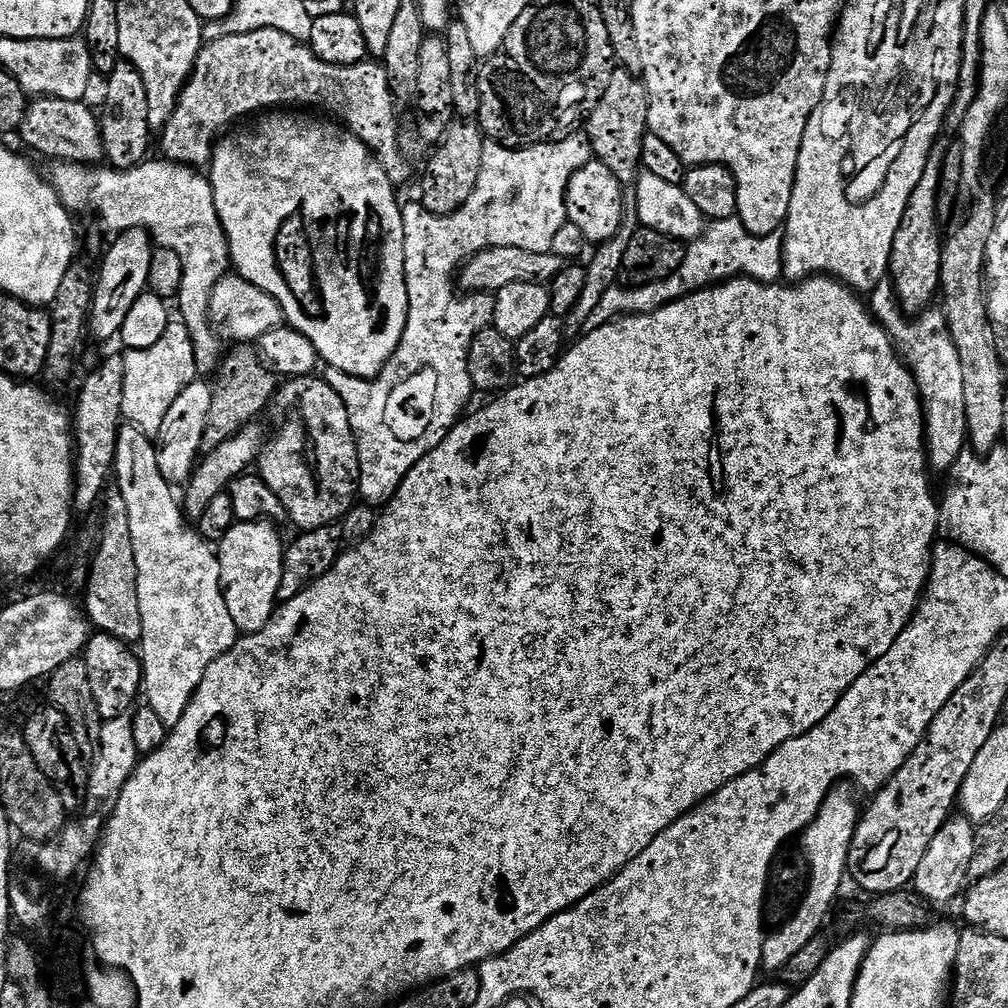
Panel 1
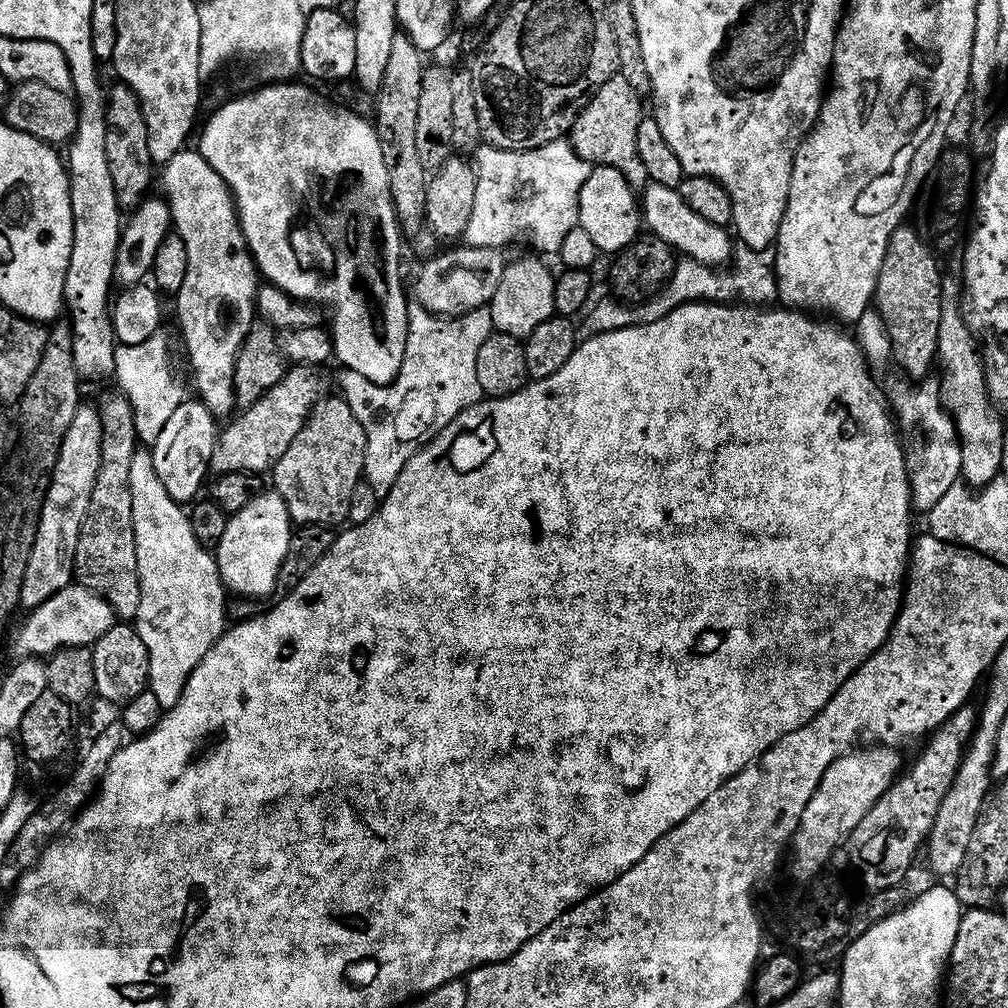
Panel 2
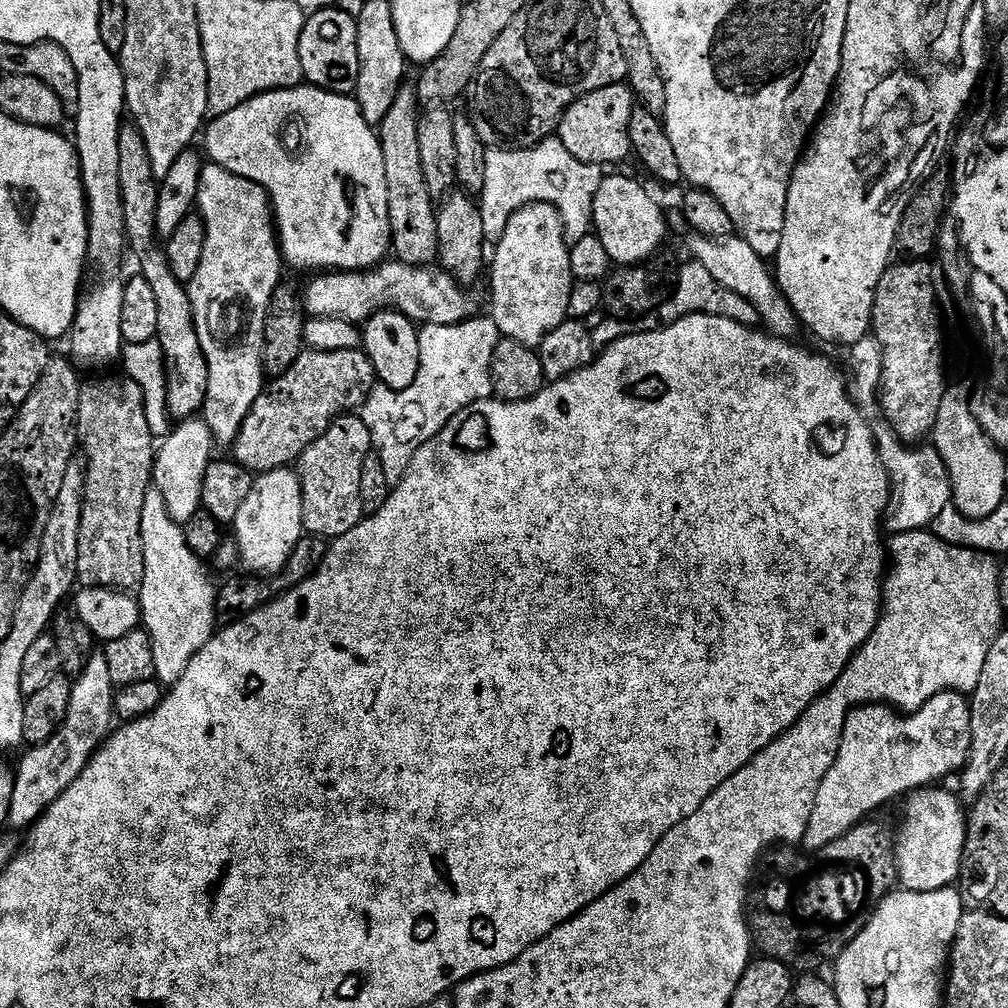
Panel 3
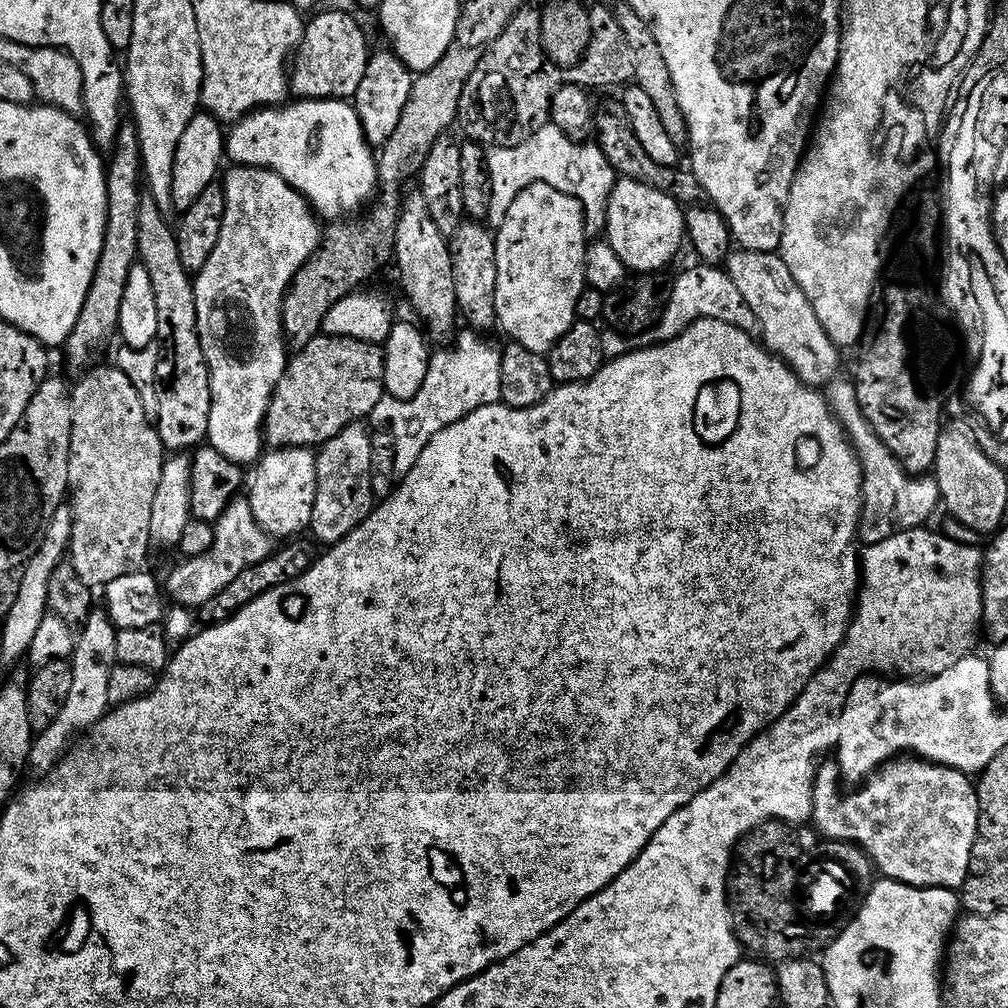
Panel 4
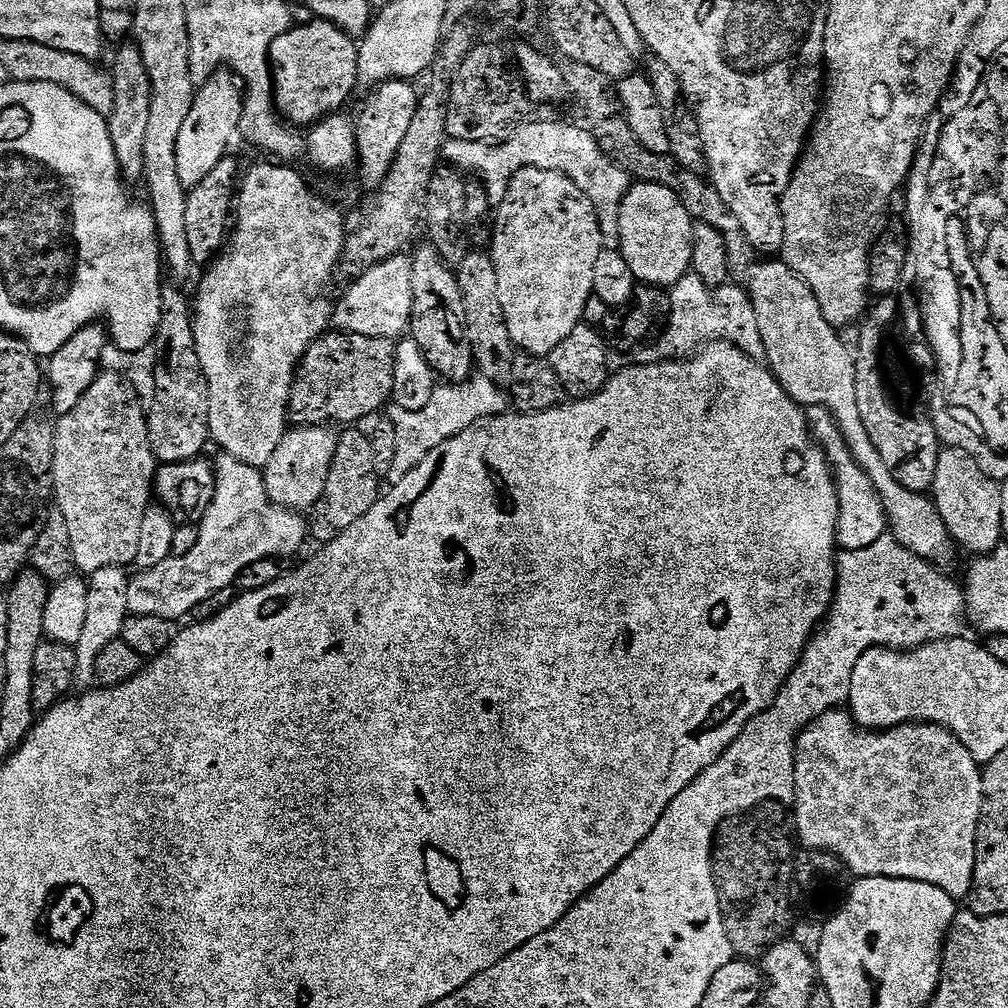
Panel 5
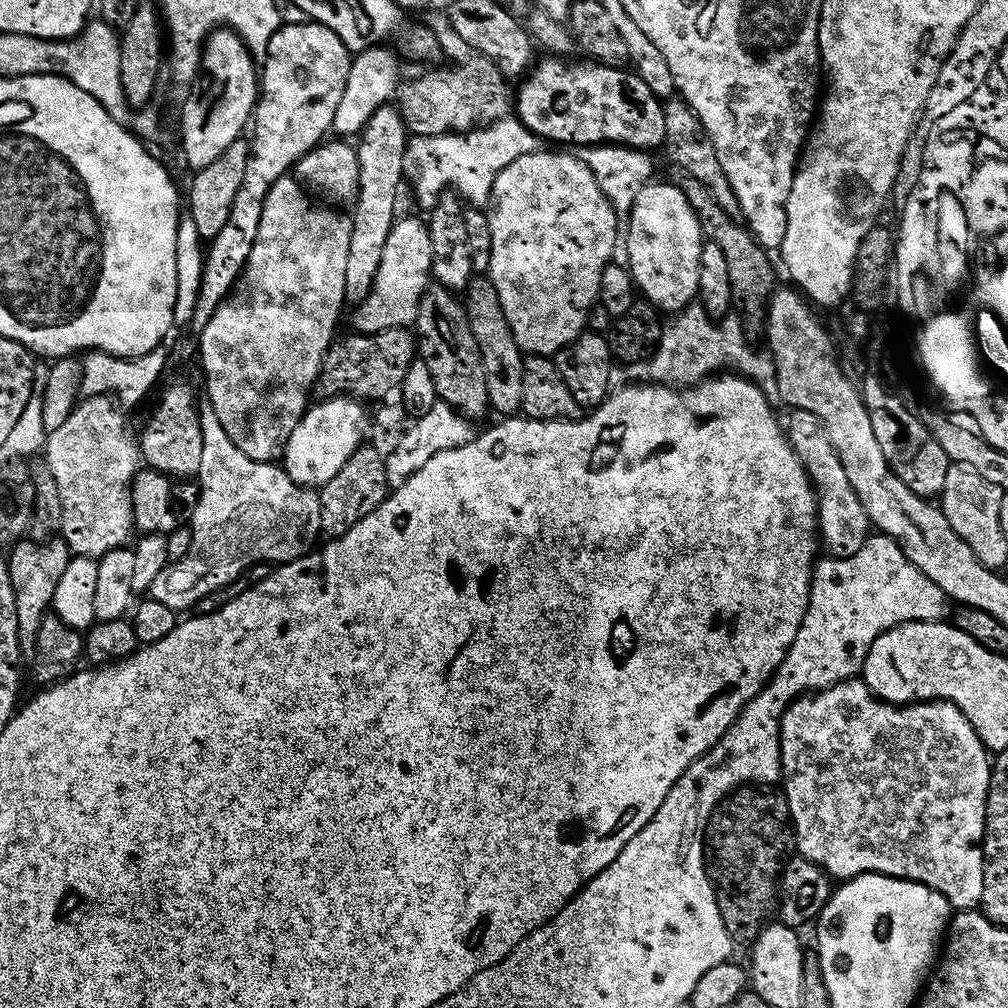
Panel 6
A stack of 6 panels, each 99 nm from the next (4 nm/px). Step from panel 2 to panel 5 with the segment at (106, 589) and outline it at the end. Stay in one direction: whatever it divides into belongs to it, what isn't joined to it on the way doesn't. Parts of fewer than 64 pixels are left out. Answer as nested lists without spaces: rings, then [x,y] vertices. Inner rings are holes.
[[[101,371],[94,386],[86,390],[82,402],[78,402],[78,406],[74,406],[70,414],[55,421],[54,431],[54,504],[61,508],[63,517],[66,518],[70,530],[71,549],[74,550],[75,567],[81,573],[91,574],[98,570],[106,570],[108,566],[124,568],[135,565],[142,518],[147,514],[154,496],[158,467],[156,455],[150,444],[146,408],[140,395],[136,393],[135,384],[122,372]]]

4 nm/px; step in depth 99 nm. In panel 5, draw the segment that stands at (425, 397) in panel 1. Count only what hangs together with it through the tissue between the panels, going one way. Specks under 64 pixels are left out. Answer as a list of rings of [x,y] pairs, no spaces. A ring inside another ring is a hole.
[[[540,120],[537,124],[525,123],[503,142],[470,142],[449,139],[444,146],[443,159],[451,167],[465,174],[475,174],[483,180],[484,188],[493,206],[498,206],[506,198],[506,190],[516,172],[524,168],[554,170],[569,176],[590,198],[600,223],[607,247],[619,248],[620,227],[618,218],[622,214],[622,198],[626,198],[630,187],[628,173],[610,159],[600,149],[596,139],[581,128],[579,123],[563,124],[560,120]],[[479,374],[458,384],[437,383],[426,408],[417,412],[407,412],[393,407],[391,411],[392,420],[396,423],[396,453],[392,456],[392,469],[389,470],[388,476],[386,472],[387,483],[394,485],[402,482],[402,478],[406,478],[406,474],[410,474],[410,470],[414,470],[414,466],[418,466],[422,458],[430,454],[430,450],[442,446],[442,442],[464,433],[466,429],[505,415],[509,408],[510,400],[507,393],[499,385]]]

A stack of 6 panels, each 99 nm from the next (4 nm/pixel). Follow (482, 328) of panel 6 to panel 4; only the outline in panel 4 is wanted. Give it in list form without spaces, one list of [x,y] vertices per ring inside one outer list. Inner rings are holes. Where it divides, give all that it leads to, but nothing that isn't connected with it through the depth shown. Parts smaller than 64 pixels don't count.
[[[464,222],[455,234],[450,237],[452,250],[452,265],[454,266],[454,290],[456,291],[456,306],[469,329],[484,330],[480,328],[497,327],[496,323],[496,283],[498,282],[498,270],[496,269],[496,238],[495,235],[480,222]]]

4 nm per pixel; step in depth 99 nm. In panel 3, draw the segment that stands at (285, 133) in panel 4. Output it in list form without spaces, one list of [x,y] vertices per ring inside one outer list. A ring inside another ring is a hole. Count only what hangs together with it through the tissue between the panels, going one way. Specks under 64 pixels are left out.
[[[301,86],[299,88],[279,88],[264,92],[261,96],[242,102],[234,110],[215,117],[203,133],[204,144],[208,147],[207,159],[239,176],[245,176],[268,192],[270,207],[274,217],[274,231],[278,237],[280,254],[285,265],[300,272],[315,273],[317,270],[338,272],[363,272],[384,263],[392,246],[390,210],[386,198],[386,162],[382,162],[382,146],[377,129],[369,125],[360,113],[359,103],[351,95],[342,92],[328,92],[324,88]]]

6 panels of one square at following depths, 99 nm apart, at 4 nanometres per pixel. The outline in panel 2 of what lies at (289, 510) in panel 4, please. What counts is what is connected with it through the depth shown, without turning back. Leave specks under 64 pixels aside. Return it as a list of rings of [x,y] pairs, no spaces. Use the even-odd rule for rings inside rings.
[[[265,490],[242,511],[235,513],[226,526],[221,544],[214,552],[225,589],[248,600],[264,600],[276,591],[276,583],[290,550],[294,525],[283,498],[275,490]]]

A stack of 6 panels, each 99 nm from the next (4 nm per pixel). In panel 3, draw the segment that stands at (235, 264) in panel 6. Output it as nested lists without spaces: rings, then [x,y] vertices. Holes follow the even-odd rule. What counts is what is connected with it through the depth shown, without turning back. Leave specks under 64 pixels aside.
[[[331,6],[307,17],[298,54],[302,58],[305,81],[311,87],[324,88],[328,92],[355,93],[359,70],[356,16]]]

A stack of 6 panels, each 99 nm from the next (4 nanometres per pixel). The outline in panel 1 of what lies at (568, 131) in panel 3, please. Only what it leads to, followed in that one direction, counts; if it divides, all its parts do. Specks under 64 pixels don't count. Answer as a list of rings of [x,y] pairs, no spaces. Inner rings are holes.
[[[618,70],[610,78],[610,86],[606,86],[606,94],[598,102],[592,115],[587,117],[586,135],[592,143],[593,157],[599,163],[607,166],[618,178],[623,186],[623,218],[622,226],[613,239],[604,241],[594,251],[594,256],[586,264],[585,289],[578,298],[577,305],[570,310],[570,314],[564,316],[564,337],[574,340],[583,335],[585,324],[591,313],[598,306],[599,300],[606,294],[607,290],[615,287],[619,281],[623,255],[630,246],[630,239],[633,238],[638,228],[641,227],[636,209],[636,180],[639,178],[642,165],[640,155],[642,154],[642,142],[648,132],[648,87],[639,75]]]

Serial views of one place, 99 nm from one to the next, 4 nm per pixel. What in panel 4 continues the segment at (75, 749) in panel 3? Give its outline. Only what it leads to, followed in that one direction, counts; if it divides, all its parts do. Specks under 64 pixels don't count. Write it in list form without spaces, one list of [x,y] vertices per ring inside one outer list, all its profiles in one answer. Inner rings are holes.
[[[104,610],[91,612],[88,621],[79,629],[76,637],[76,649],[70,657],[70,663],[74,670],[74,683],[70,689],[70,698],[66,698],[61,706],[58,718],[54,718],[54,722],[50,722],[50,726],[43,729],[32,742],[32,753],[28,762],[33,769],[36,767],[35,775],[37,777],[47,776],[64,759],[73,741],[85,730],[91,729],[92,725],[97,724],[103,716],[108,715],[110,711],[108,702],[110,674],[118,662],[115,652],[117,633],[116,625],[112,623],[112,619]]]

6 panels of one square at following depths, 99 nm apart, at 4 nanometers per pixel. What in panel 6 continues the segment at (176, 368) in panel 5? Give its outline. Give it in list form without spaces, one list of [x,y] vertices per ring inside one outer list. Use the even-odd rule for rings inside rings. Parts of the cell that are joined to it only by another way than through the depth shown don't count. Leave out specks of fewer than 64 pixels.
[[[180,380],[164,392],[152,421],[145,426],[139,437],[140,454],[143,463],[151,471],[161,472],[173,478],[199,477],[202,466],[203,432],[201,397],[196,397],[196,388]]]

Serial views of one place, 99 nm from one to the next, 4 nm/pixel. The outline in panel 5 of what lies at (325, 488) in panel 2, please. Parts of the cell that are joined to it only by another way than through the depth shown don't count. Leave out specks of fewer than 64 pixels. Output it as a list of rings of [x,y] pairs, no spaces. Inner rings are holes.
[[[352,426],[339,433],[334,462],[326,478],[326,490],[315,506],[316,517],[311,517],[310,520],[310,536],[313,541],[317,540],[317,545],[329,544],[334,538],[350,530],[350,526],[354,526],[358,518],[370,514],[370,510],[380,501],[382,476],[381,473],[380,476],[376,473],[376,448],[372,445],[371,438],[360,430],[359,427]]]

